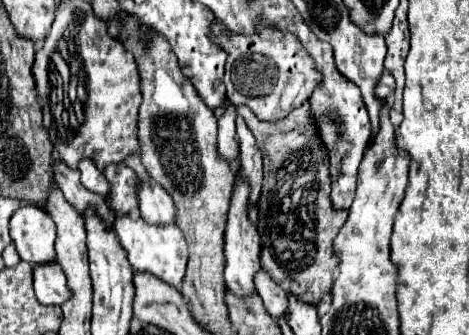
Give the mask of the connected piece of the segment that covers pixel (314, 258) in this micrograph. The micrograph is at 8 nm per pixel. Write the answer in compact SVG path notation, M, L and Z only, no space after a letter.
M308 103L276 123L260 121L244 105L238 105L236 113L244 117L256 137L264 161L264 183L258 203L258 233L262 239L260 265L276 283L290 285L288 293L298 301L316 307L330 293L336 269L332 243L346 223L348 211L336 213L332 209L328 153L308 117Z

